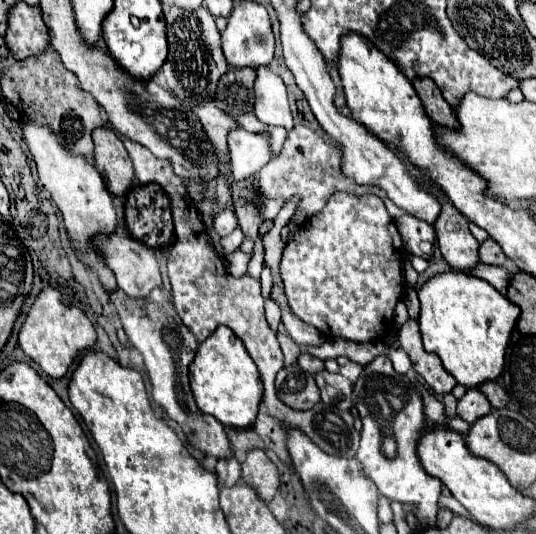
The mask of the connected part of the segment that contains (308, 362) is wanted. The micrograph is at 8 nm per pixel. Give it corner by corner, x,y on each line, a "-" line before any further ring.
304,352
304,354
300,356
300,360
298,360
298,366
300,366
300,368
302,368
304,372
310,372
310,374
316,374
316,372
322,372
322,368
324,368
324,362

